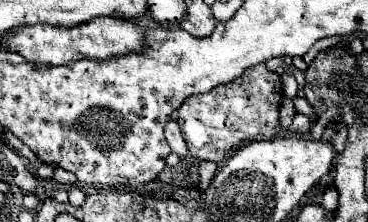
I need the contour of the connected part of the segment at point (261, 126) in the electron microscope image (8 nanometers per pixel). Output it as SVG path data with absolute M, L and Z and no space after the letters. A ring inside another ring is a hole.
M263 63L245 71L231 83L219 85L209 93L193 95L179 107L177 123L183 131L187 149L197 159L223 163L235 149L251 141L275 139L281 131L279 103L281 103L281 77L269 71Z

